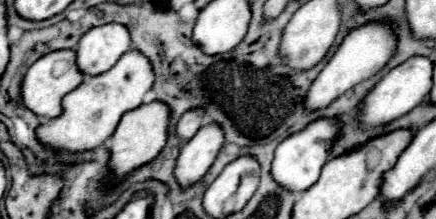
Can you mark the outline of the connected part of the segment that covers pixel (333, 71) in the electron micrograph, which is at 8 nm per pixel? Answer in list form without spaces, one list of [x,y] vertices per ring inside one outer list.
[[[363,24],[361,28],[353,28],[353,32],[349,32],[349,36],[343,38],[333,58],[327,62],[327,66],[311,84],[305,100],[307,108],[309,110],[323,108],[343,92],[353,88],[355,84],[381,72],[381,68],[393,58],[393,44],[397,44],[397,36],[393,36],[393,28],[389,28],[389,24]]]

